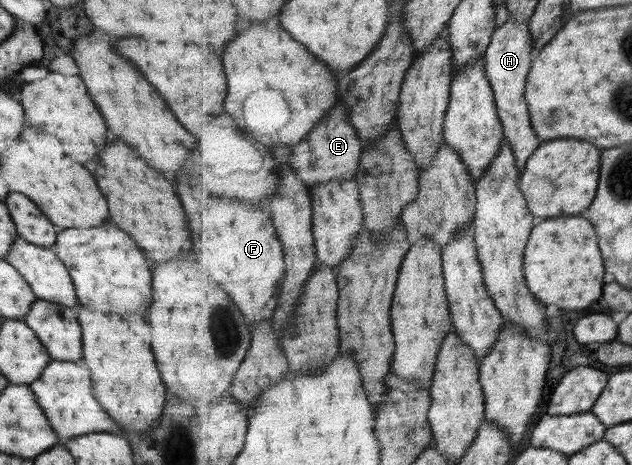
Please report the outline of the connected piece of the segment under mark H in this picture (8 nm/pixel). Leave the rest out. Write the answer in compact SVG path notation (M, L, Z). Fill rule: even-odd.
M528 18L523 22L509 20L497 28L492 37L492 42L484 54L485 61L487 61L485 72L493 87L493 92L495 92L498 113L504 126L504 138L512 146L517 159L517 169L521 170L521 174L523 174L531 154L541 144L541 140L537 138L537 134L531 126L529 103L526 99L528 74L535 60L533 50L535 50L533 49L533 35L531 35L530 19Z

